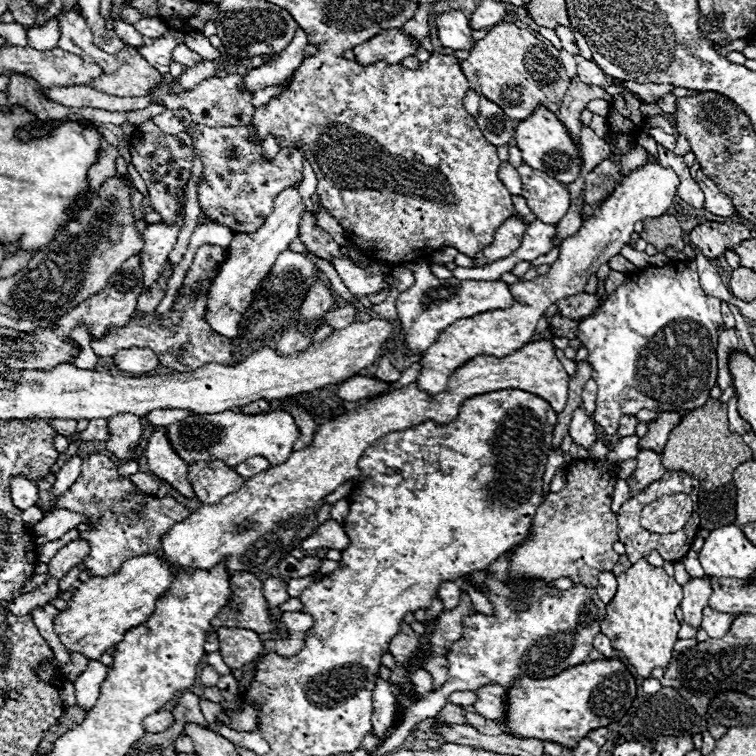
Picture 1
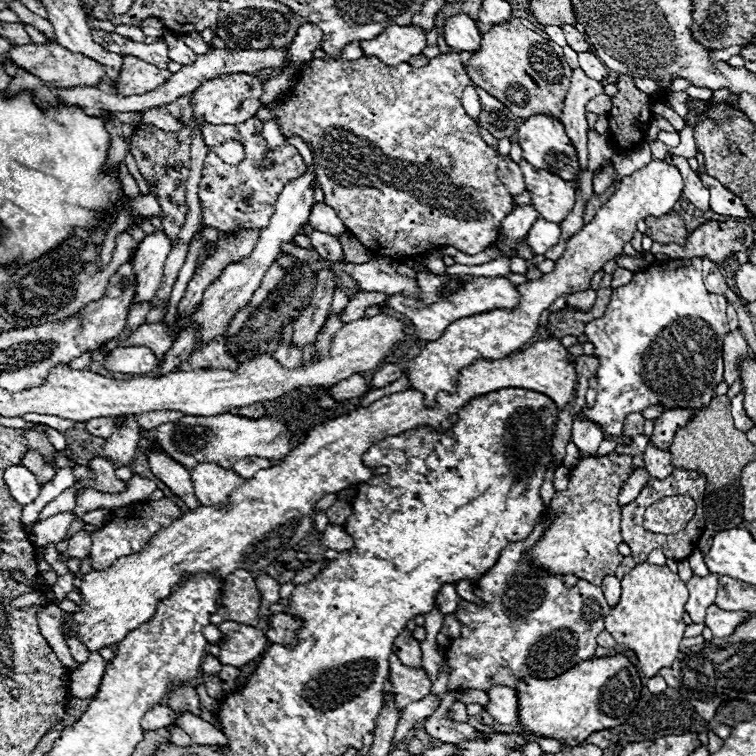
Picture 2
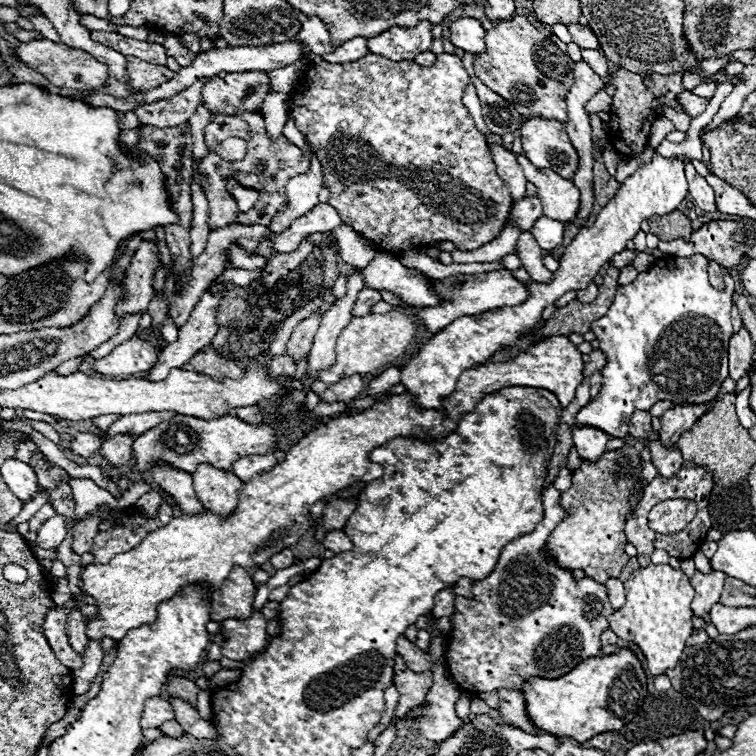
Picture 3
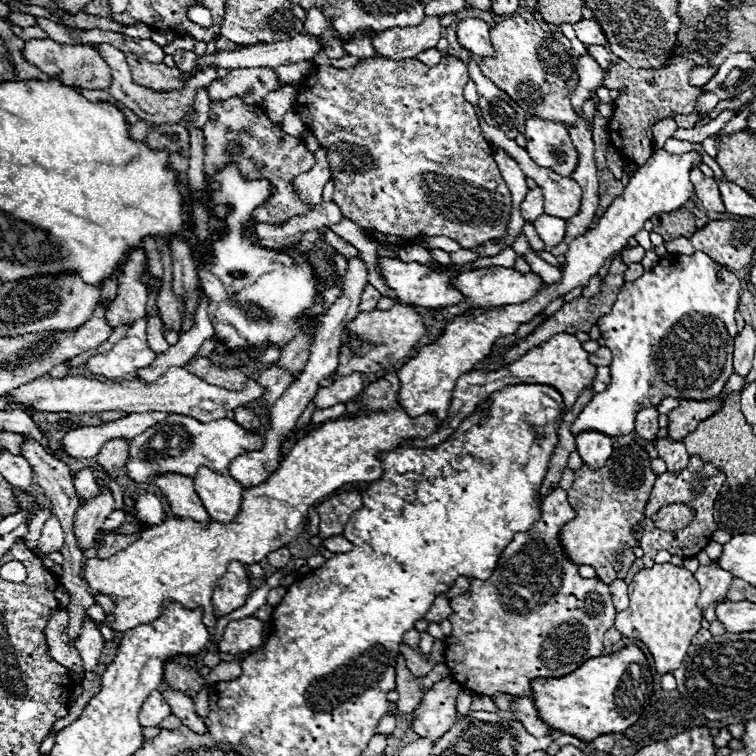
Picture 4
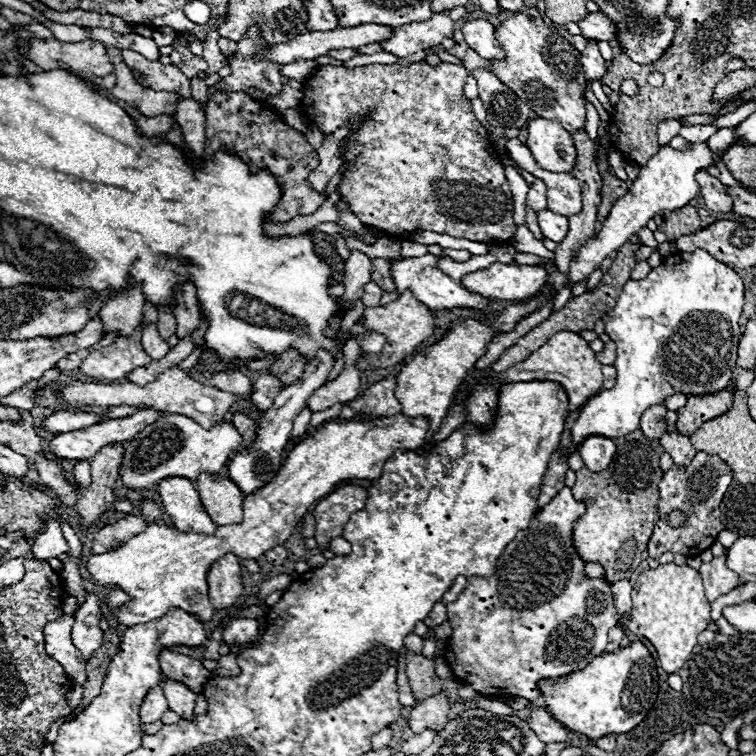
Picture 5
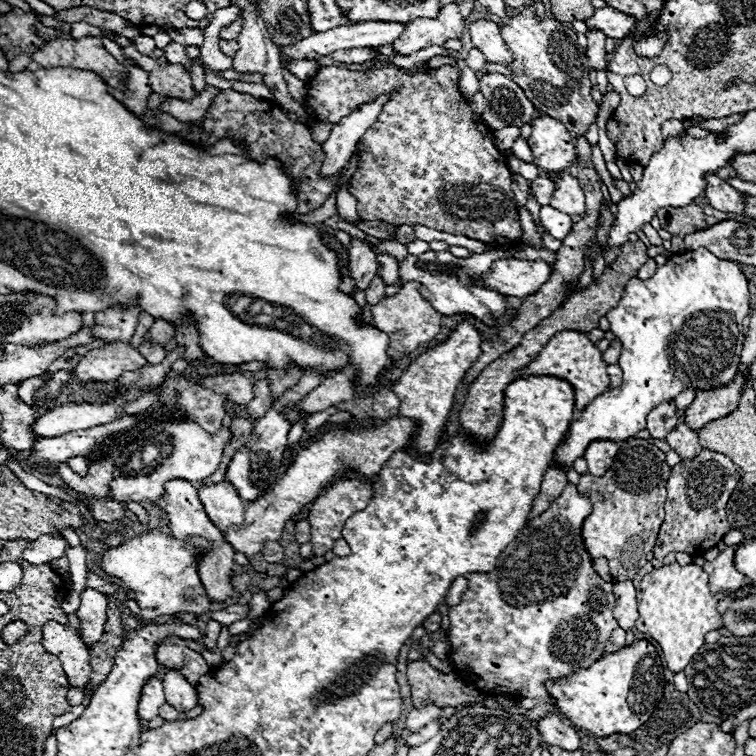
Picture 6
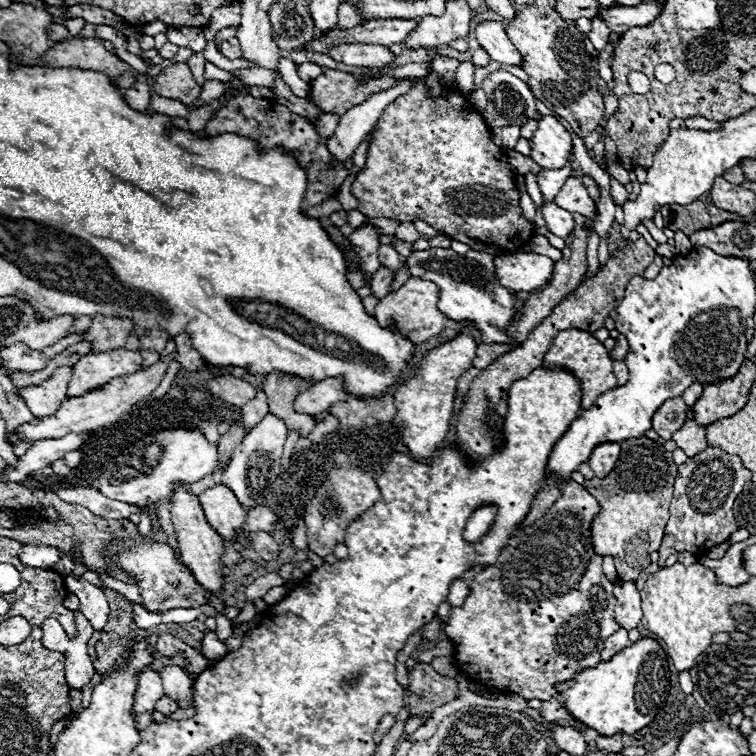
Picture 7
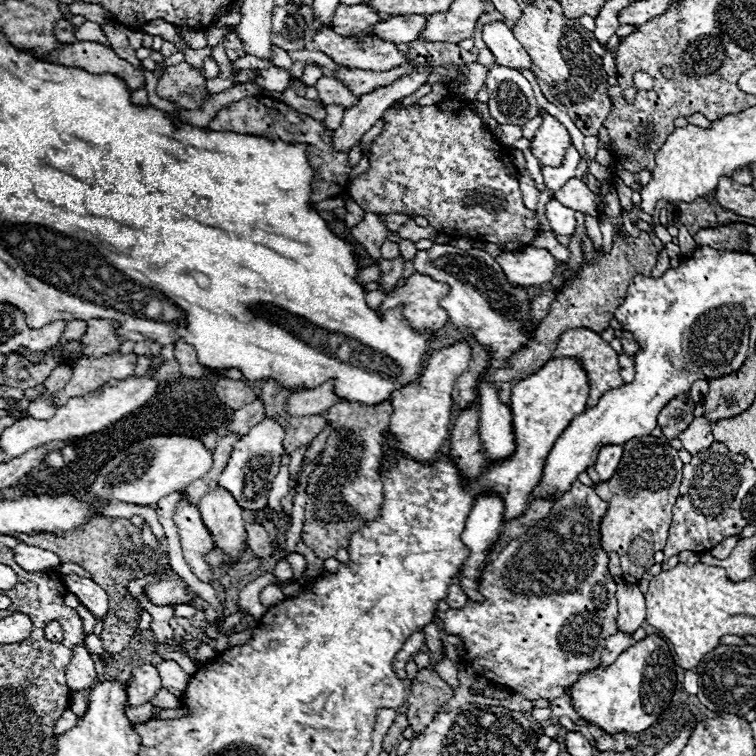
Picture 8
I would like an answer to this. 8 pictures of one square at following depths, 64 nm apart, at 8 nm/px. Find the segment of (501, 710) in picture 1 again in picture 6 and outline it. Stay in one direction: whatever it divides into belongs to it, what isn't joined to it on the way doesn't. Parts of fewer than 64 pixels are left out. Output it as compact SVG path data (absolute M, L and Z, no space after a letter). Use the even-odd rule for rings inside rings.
M548 714L544 718L538 720L536 724L544 744L554 744L554 746L560 746L560 748L580 748L580 738L578 738L578 732L568 726L564 720L560 720L556 714Z

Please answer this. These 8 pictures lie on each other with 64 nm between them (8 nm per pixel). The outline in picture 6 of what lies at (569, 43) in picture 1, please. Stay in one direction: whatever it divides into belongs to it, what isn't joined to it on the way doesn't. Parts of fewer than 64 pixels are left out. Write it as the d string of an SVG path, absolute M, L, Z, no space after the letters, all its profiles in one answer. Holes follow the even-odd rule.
M598 8L588 20L586 20L588 30L600 30L608 38L624 38L626 32L634 26L634 18L614 12L612 8Z

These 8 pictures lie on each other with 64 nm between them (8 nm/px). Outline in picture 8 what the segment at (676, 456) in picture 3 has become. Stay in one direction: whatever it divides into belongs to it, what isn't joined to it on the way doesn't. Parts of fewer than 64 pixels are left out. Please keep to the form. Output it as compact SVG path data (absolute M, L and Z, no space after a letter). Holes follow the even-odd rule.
M704 416L694 418L690 422L690 426L678 436L678 440L682 442L682 448L688 450L692 456L694 456L694 452L702 452L702 448L708 448L714 442L710 426L712 424Z

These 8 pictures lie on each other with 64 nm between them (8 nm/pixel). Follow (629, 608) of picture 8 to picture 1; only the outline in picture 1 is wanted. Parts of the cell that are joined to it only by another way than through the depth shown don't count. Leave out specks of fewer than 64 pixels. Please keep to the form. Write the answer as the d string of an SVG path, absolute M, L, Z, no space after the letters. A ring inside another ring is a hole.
M600 572L598 574L598 586L596 586L596 592L598 592L598 596L600 596L600 600L602 602L610 602L612 598L614 598L614 594L616 594L616 576L612 574L612 572Z

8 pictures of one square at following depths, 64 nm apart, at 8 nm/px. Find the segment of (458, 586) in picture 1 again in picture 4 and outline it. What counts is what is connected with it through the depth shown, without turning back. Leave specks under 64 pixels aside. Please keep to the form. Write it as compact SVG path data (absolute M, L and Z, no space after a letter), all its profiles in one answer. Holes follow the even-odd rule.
M440 594L436 600L434 600L434 604L432 604L432 608L428 610L428 614L424 616L428 622L442 622L442 620L446 620L448 616L450 616L450 612L452 612L452 608L450 608L450 598L446 596L446 594Z

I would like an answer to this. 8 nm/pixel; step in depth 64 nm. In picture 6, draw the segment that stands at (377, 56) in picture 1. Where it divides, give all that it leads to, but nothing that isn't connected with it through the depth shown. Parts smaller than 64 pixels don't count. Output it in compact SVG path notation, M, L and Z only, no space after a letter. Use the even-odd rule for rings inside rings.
M458 4L444 6L440 16L426 18L426 20L414 20L406 24L402 36L394 40L392 48L400 56L408 56L412 52L418 52L428 46L444 46L450 38L460 38L462 30L466 28L464 18L458 14Z

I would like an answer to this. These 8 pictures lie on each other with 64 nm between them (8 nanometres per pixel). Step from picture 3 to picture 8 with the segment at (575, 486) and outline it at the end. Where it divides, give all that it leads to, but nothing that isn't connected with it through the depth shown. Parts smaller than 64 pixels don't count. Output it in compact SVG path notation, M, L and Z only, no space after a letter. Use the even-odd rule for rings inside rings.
M642 436L642 440L628 440L624 444L622 460L610 480L592 484L594 492L608 502L606 516L602 516L600 522L600 546L620 556L624 582L638 584L642 574L656 564L654 552L666 546L672 506L682 480L682 466L678 450L670 448L666 438Z

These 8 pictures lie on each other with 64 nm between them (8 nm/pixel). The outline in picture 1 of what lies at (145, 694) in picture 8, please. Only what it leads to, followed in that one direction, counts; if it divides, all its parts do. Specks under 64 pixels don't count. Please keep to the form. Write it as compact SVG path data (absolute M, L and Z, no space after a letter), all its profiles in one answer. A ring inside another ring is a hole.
M160 710L160 712L156 712L154 716L148 716L148 718L144 720L144 730L146 730L146 732L152 732L152 734L158 734L158 732L168 730L172 724L174 724L172 712Z

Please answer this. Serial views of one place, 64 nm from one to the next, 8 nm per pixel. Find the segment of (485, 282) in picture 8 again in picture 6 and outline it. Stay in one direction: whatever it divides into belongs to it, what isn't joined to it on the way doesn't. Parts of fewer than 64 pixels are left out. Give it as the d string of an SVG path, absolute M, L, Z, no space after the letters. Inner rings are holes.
M428 250L420 256L406 256L406 260L398 262L398 272L400 272L400 282L418 282L420 284L420 294L432 304L432 308L440 314L452 316L452 314L472 314L478 320L482 320L488 328L494 328L494 324L506 314L506 298L498 296L498 292L490 292L486 288L478 288L470 284L470 274L472 278L478 280L482 272L490 270L490 264L496 258L510 258L512 250L488 250L484 254L470 254L468 258L460 260L452 256L450 252L442 250L440 258L436 252Z

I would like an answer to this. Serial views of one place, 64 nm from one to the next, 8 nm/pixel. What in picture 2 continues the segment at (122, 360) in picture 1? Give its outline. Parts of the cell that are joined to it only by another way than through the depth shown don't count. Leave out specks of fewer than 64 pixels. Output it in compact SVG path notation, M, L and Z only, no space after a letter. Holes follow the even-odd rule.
M116 348L108 354L104 366L122 374L146 374L158 366L158 358L150 348Z

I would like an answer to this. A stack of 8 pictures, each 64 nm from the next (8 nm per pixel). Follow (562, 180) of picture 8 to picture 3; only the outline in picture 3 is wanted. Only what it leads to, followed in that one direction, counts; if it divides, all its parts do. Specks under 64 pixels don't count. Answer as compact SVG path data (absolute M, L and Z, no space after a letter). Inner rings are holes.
M532 196L526 200L514 202L514 208L510 210L508 220L512 220L524 232L524 230L530 230L540 216L542 216L542 204L536 196Z

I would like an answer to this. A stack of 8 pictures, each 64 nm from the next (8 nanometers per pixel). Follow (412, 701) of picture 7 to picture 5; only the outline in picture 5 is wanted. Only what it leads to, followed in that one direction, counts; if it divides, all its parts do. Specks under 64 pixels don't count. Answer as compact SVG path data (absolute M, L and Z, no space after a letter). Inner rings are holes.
M406 650L406 660L408 660L406 672L410 676L410 686L414 688L414 696L418 696L418 702L422 698L434 696L442 690L450 692L450 700L454 700L454 704L460 702L460 698L458 698L460 682L458 680L434 678L434 658L426 658L422 654L412 654L410 650Z

